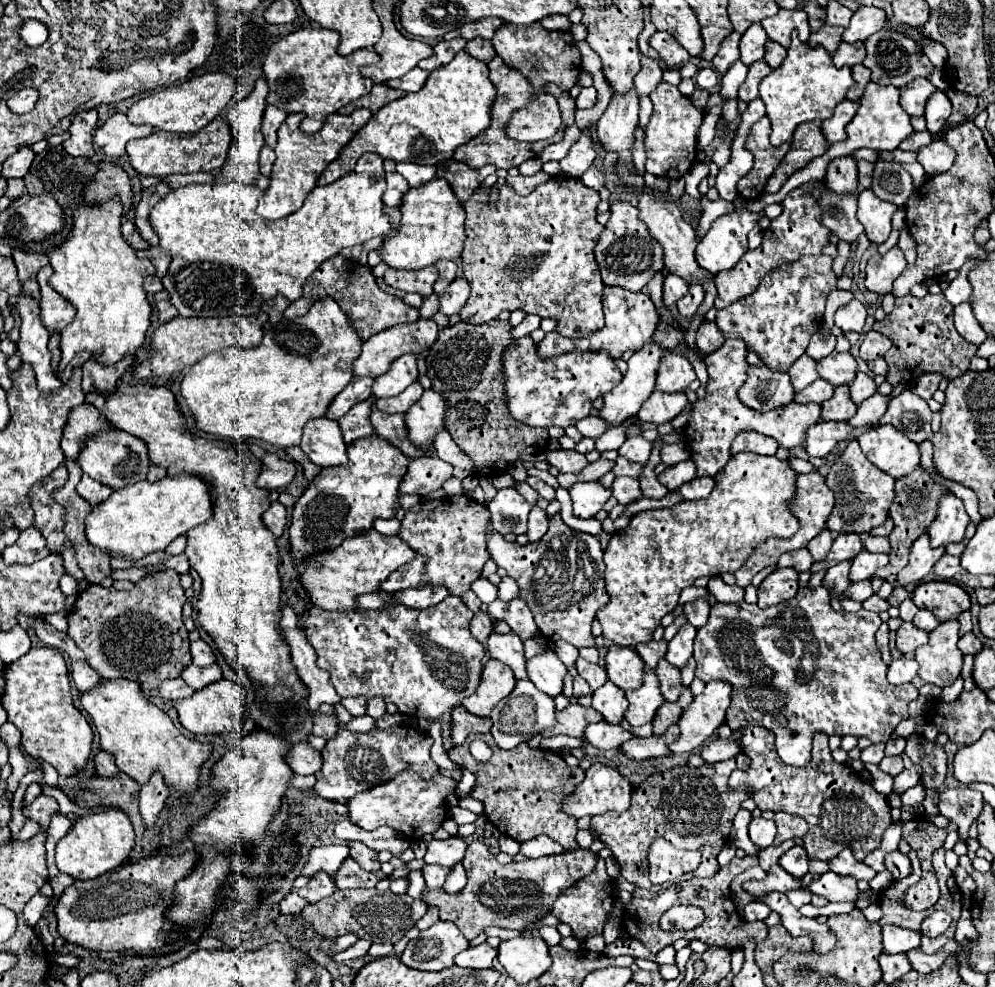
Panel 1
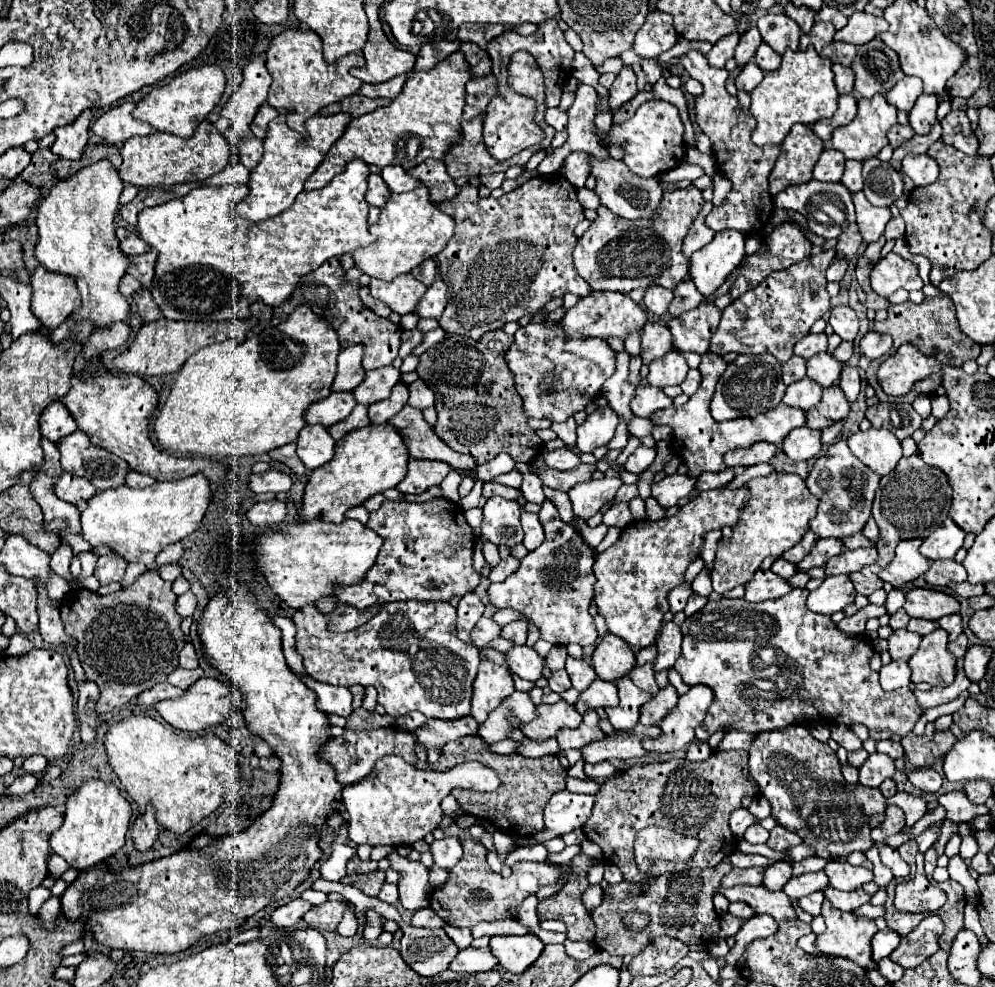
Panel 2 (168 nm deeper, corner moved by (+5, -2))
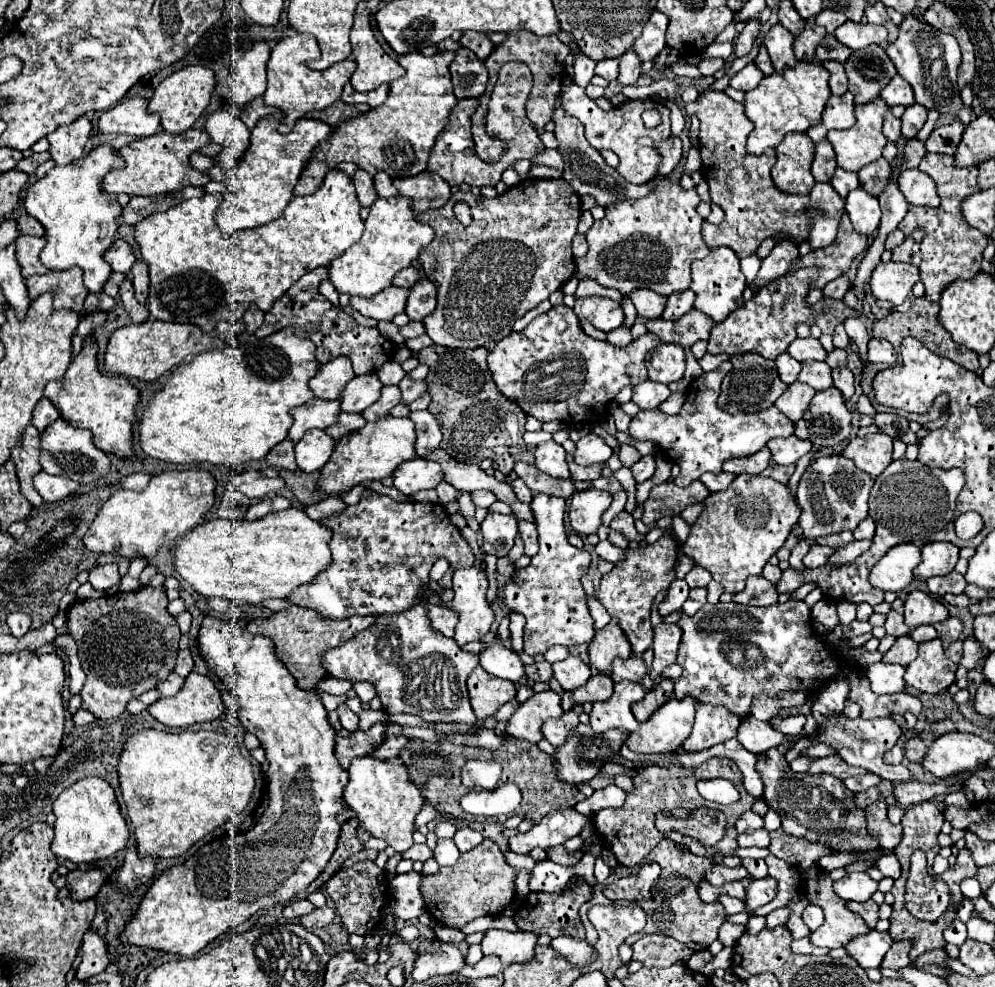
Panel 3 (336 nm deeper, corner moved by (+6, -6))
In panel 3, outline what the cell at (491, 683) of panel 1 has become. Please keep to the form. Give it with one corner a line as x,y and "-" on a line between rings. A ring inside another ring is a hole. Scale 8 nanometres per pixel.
475,667
467,679
467,691
471,699
471,707
477,719
491,717
503,703
515,699
515,685
511,681
493,677
485,673
481,667

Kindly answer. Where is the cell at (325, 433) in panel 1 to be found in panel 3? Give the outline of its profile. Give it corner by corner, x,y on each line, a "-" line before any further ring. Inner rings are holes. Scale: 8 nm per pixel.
309,429
301,437
301,441
295,443
295,461
297,461
297,465
299,465
301,471
307,471
307,473
319,471
329,461
331,453
333,453
333,447
335,447
335,441
325,431
321,431
321,429

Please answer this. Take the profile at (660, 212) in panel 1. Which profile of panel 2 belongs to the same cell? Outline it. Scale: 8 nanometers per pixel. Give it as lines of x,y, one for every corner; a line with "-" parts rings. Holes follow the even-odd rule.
592,157
592,175
596,177
596,193
600,195
602,205
606,205
610,211
614,211
620,217
626,219
650,219
654,217
660,201
662,201
662,185
656,179
642,179
638,175
632,175
624,161
616,159
604,159
598,161

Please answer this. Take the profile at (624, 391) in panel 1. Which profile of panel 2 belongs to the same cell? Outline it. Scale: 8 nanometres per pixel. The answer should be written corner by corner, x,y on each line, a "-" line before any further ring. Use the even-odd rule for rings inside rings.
596,407
582,425
578,425
578,449
592,453
596,447
606,445
620,423
618,415
610,407

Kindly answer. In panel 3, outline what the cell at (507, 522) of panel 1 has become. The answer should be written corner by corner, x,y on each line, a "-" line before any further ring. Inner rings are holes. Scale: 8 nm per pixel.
489,513
481,523
483,531
483,549
495,557
507,557
515,543
517,519
513,515

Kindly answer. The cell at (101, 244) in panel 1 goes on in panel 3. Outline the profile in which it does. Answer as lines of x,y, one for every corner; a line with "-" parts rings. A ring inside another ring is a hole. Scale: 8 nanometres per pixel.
99,145
79,161
65,167
55,165
43,179
27,187
23,199
27,213
45,227
47,245
41,251
41,263
51,271
63,271
75,265
81,267
85,287
91,293
99,293
111,275
109,265
103,261
103,253
115,239
115,219
121,213
121,205
117,203
117,195
103,191
101,183
113,167
123,167
119,151
111,145

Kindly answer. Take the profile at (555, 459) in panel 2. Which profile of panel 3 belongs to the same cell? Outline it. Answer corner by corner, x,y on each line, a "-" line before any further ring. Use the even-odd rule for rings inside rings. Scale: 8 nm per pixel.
545,441
537,445
535,449
535,467
551,477
565,479
569,477
567,461
565,461
565,449
555,441

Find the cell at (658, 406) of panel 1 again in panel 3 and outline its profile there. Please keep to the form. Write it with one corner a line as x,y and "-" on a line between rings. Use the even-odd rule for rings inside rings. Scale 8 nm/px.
643,381
633,387
633,403
637,403
641,409
657,409
667,397
671,395
667,385
661,385
657,381

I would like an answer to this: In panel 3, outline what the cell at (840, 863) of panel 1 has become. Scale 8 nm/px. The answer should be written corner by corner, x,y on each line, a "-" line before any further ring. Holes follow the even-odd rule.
847,873
847,877
833,883
833,891
843,901
869,901
877,891
877,881
873,881
867,873

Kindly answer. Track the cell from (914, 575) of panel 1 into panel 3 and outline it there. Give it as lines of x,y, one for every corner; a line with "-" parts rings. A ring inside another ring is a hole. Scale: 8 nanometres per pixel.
895,545
873,565
869,583
883,591
901,591
913,581
913,569
919,563
921,549
917,545

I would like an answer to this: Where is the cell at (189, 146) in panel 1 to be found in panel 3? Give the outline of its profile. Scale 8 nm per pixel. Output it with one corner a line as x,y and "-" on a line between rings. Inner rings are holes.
189,129
181,135
171,133
155,133
151,137
137,139
121,149
121,155
125,159
125,169
115,169
103,179
103,189
107,193
127,193
127,195
159,195
159,193
175,193
181,191
187,185
203,187
209,181
209,175
193,169
189,165
189,155
199,151
209,143
207,133
201,129

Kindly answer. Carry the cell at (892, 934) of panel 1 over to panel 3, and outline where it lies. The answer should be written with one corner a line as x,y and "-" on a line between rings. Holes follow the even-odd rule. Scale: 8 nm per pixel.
871,931
867,935
855,937
845,951
863,967
863,969
875,969
879,967
879,963
883,961
885,953
889,951
893,939
889,937
889,933
881,933
881,931

